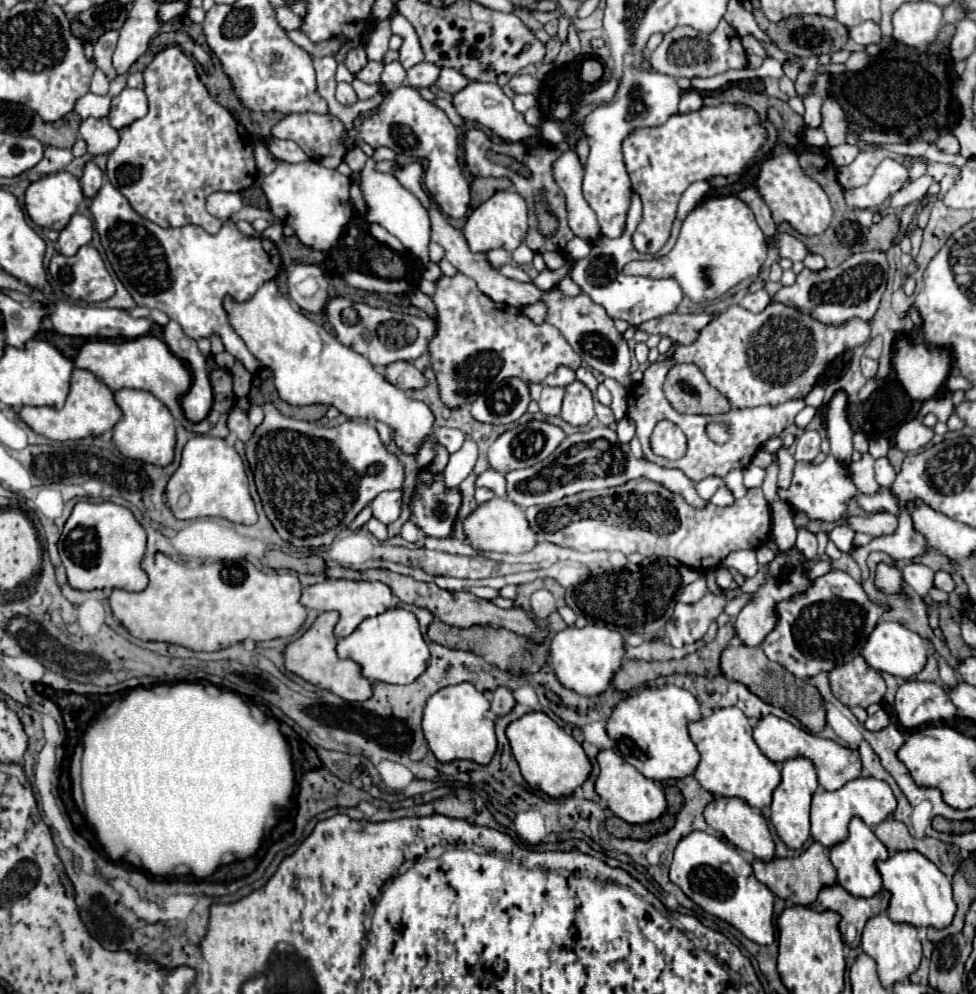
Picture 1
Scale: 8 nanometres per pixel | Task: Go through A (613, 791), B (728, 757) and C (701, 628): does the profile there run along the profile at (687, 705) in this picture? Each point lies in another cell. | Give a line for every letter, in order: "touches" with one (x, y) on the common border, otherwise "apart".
A: touches (632, 765)
B: touches (694, 743)
C: apart

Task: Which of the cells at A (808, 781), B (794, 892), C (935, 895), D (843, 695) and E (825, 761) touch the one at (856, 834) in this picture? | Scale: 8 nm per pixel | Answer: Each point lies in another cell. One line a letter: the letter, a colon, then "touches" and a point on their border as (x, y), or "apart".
A: apart
B: touches (832, 866)
C: touches (878, 869)
D: apart
E: apart

